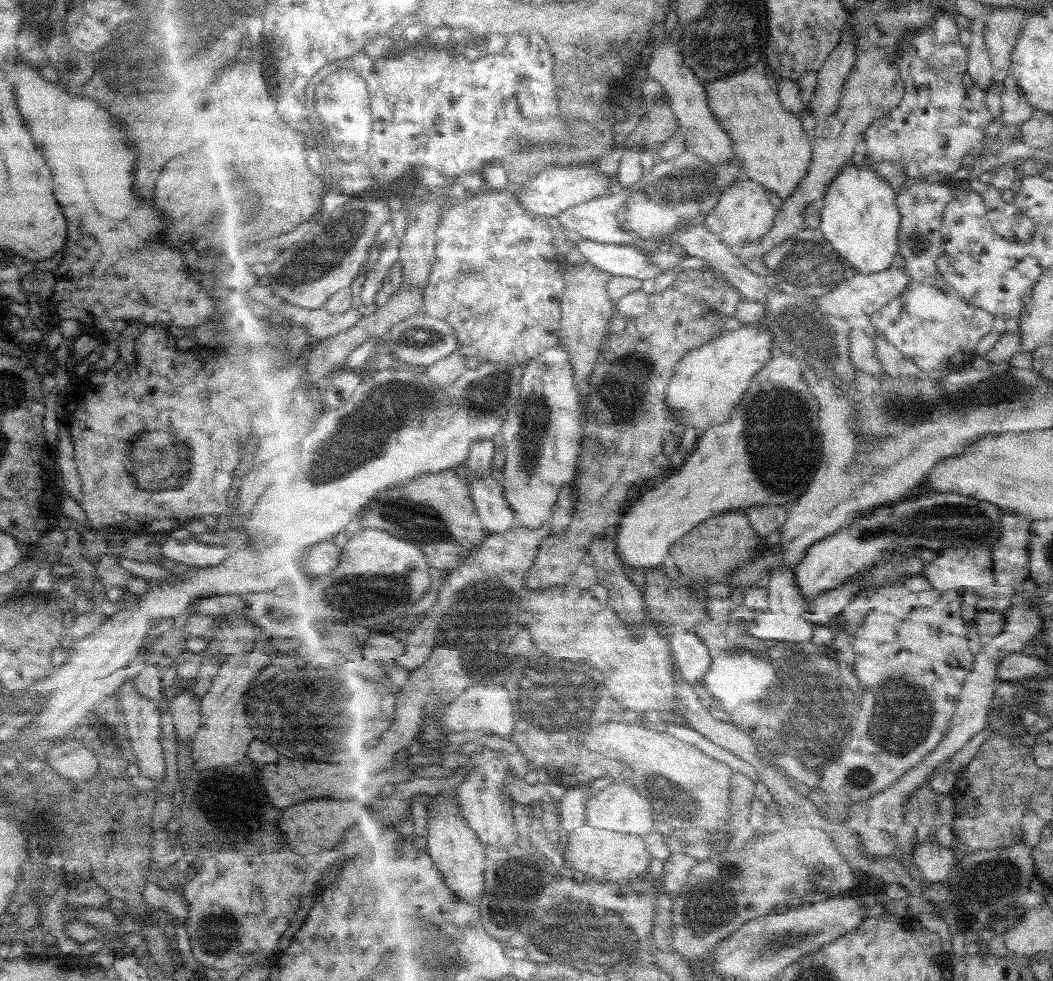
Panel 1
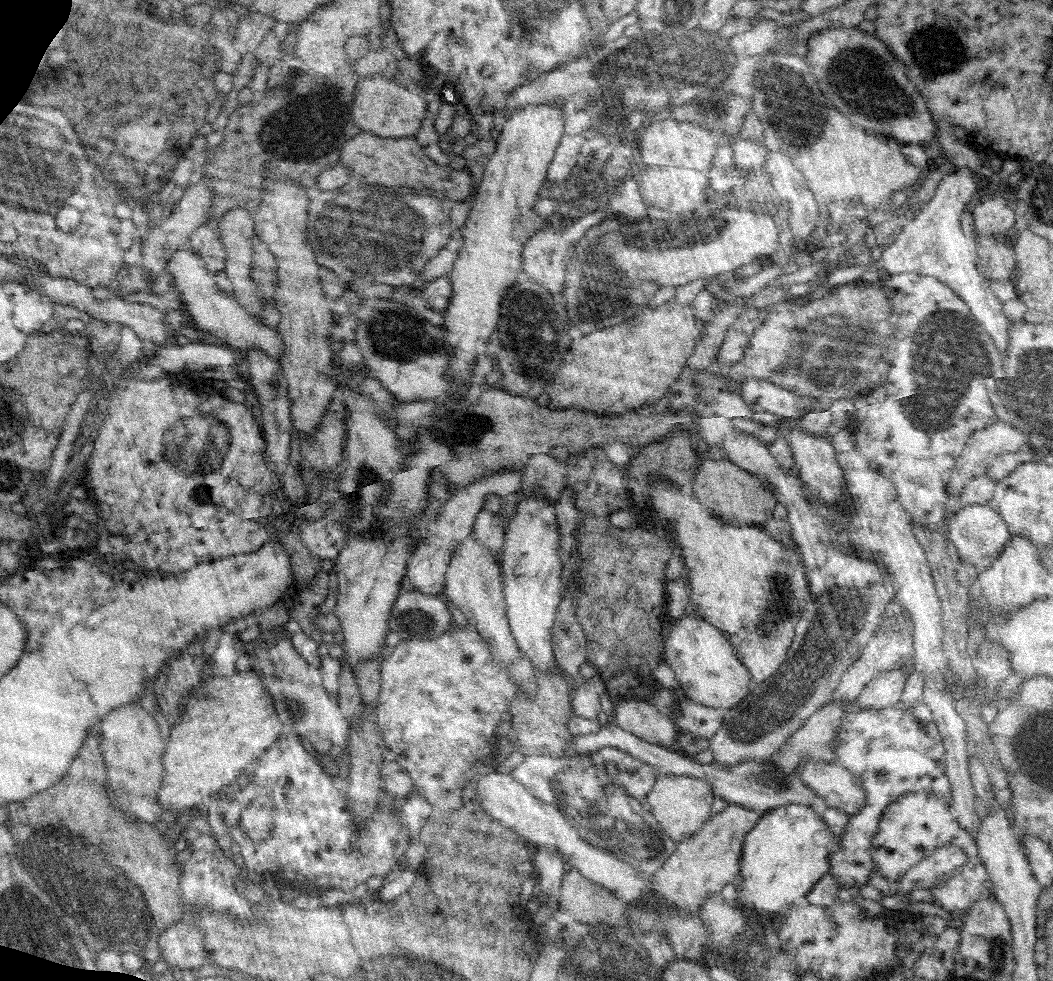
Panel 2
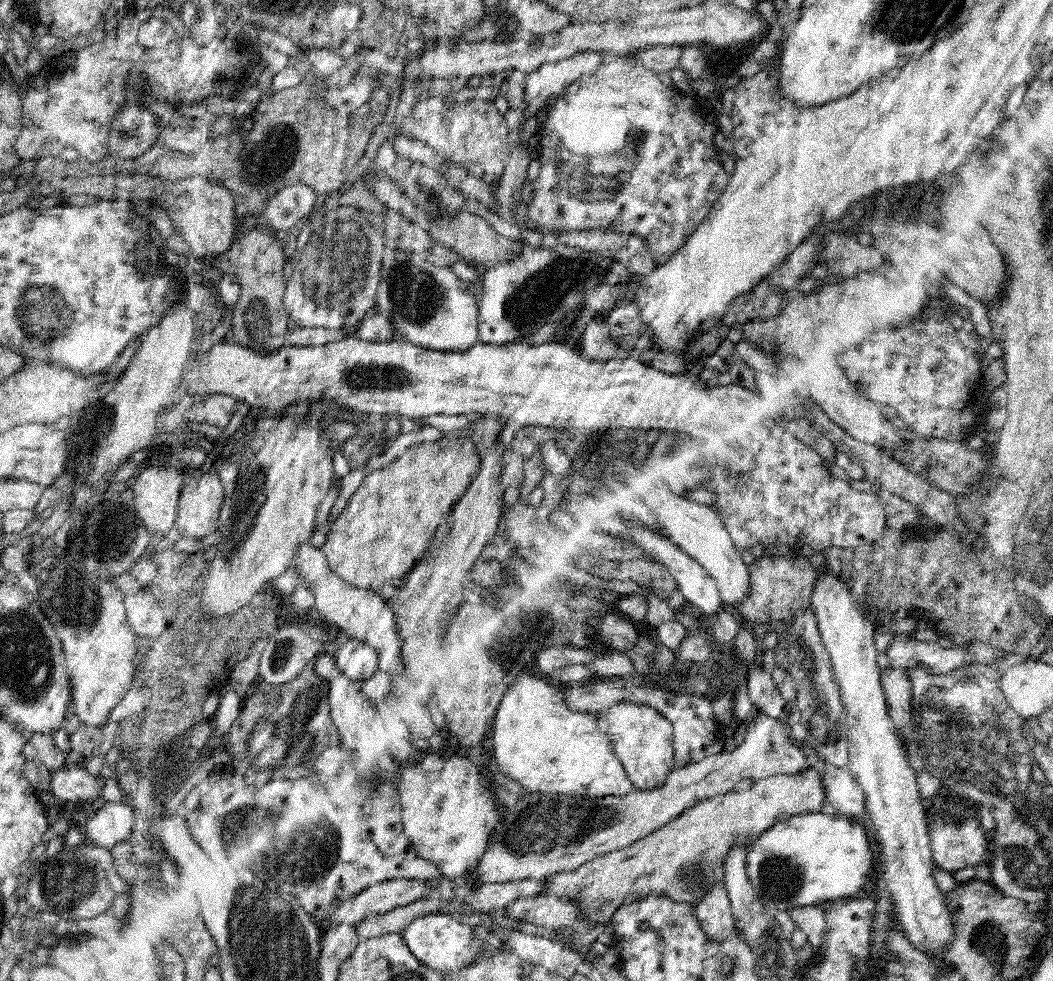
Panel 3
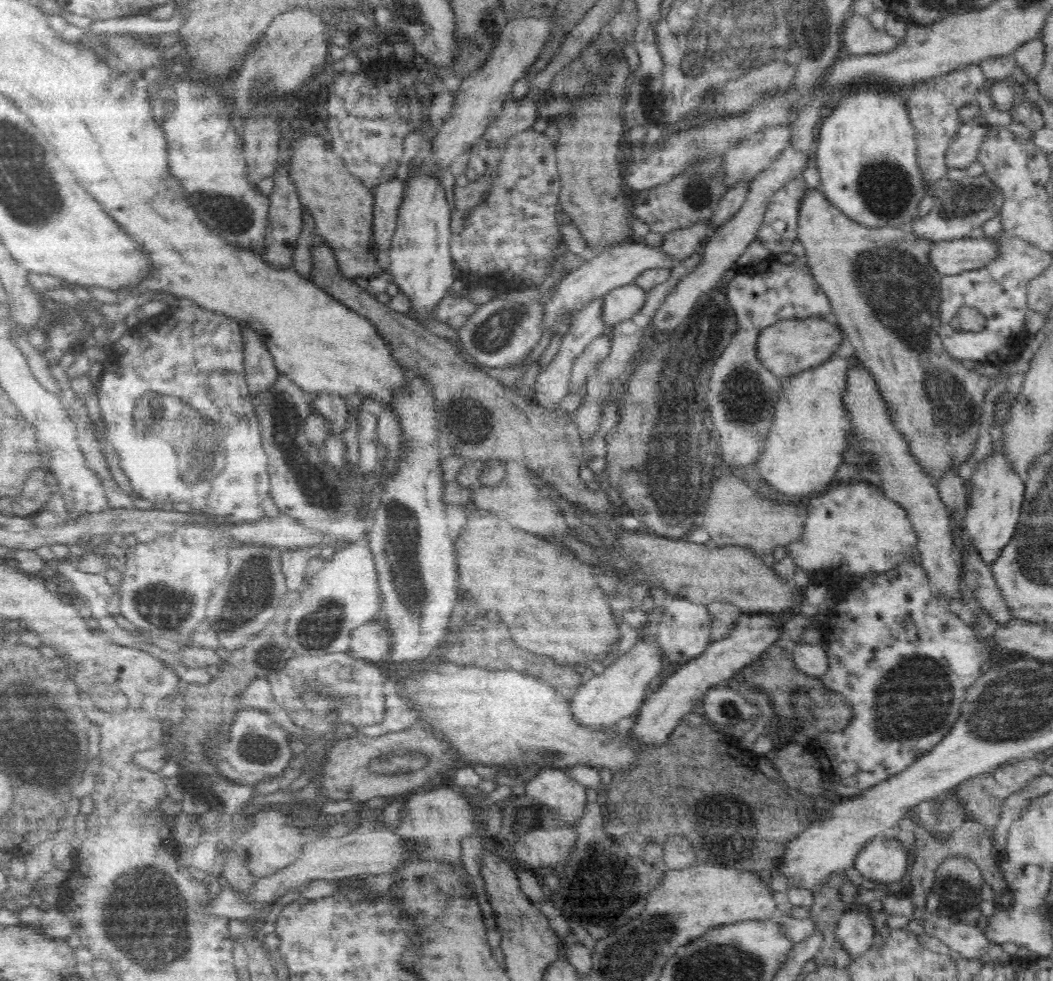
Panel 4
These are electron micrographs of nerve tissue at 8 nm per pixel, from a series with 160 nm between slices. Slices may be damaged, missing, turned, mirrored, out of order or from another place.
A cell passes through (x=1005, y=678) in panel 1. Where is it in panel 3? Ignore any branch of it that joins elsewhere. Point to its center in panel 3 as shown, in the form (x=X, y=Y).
(x=385, y=896)

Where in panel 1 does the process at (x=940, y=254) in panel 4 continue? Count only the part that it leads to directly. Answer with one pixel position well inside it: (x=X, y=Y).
(x=862, y=295)

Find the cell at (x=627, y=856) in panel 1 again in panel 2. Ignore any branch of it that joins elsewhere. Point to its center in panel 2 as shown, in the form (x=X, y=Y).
(x=671, y=142)

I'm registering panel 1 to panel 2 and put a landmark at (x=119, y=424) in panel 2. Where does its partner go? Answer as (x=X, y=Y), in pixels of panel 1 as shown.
(x=94, y=464)

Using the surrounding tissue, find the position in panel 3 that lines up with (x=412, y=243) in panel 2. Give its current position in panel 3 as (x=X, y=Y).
(x=330, y=297)

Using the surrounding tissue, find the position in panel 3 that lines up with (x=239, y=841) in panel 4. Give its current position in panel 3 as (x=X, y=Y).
(x=199, y=176)

